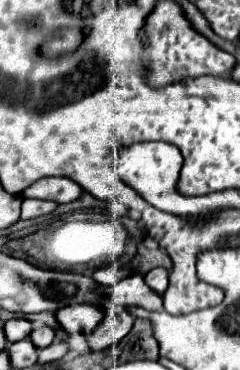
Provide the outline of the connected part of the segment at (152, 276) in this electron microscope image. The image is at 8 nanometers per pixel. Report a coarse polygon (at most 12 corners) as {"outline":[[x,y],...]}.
{"outline":[[156,267],[144,281],[158,295],[166,293],[168,271]]}

